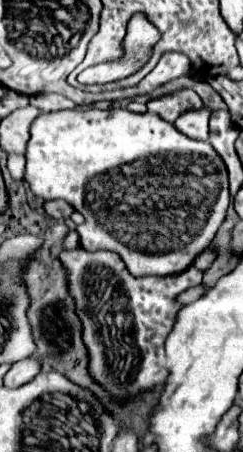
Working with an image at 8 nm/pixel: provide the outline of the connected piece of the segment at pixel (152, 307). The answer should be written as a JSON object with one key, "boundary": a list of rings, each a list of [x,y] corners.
{"boundary":[[[209,246],[205,254],[197,256],[197,262],[189,266],[189,270],[169,278],[133,278],[127,274],[121,258],[107,250],[63,250],[59,258],[67,270],[69,292],[75,296],[77,314],[83,322],[83,338],[89,350],[89,370],[93,378],[119,400],[165,382],[165,340],[183,308],[177,296],[201,284],[201,270],[209,268],[215,258],[213,248]]]}

